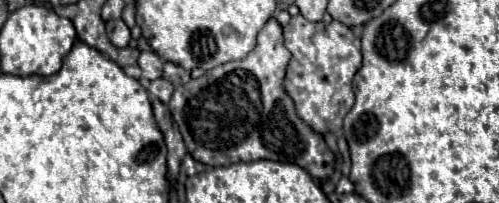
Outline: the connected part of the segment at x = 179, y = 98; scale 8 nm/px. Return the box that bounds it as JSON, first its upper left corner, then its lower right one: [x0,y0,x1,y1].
[168,18,336,180]

